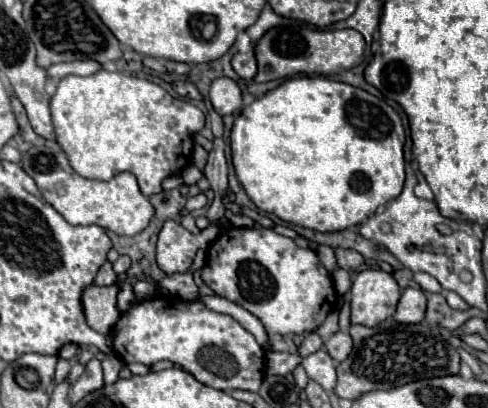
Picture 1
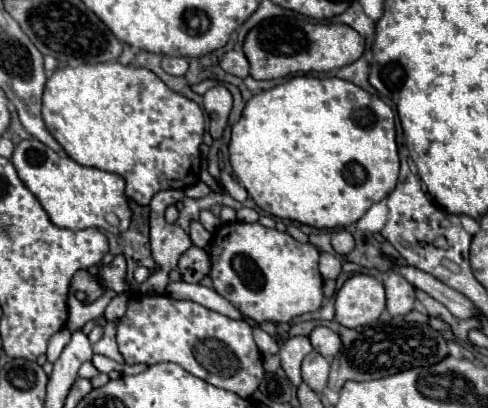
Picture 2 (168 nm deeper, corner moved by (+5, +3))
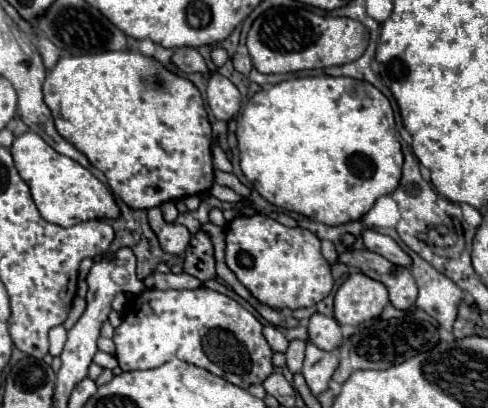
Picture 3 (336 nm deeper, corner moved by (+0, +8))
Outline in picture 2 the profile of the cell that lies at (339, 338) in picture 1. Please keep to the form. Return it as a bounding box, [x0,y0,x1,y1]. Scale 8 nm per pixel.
[310,327,340,357]

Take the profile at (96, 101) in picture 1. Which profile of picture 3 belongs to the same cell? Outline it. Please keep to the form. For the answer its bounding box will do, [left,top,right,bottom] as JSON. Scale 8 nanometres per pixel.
[45,50,213,210]

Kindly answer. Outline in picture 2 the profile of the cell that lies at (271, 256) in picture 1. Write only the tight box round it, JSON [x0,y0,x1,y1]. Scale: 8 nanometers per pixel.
[208,223,324,323]

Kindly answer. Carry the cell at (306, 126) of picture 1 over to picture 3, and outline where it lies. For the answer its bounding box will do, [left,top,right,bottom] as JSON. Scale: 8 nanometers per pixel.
[237,76,404,226]

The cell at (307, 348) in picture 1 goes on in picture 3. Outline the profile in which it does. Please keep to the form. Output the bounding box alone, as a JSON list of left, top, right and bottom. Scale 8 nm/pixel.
[285,340,305,374]

